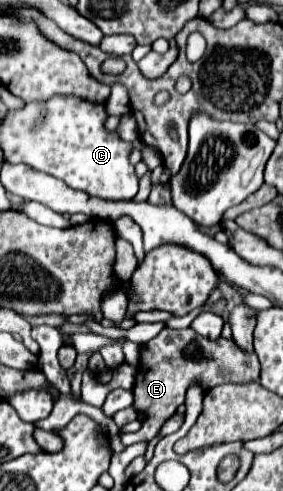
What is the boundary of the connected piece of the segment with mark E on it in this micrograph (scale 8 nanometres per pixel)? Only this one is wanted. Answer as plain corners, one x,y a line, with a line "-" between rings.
163,328
153,340
141,346
141,362
137,366
137,378
135,378
135,408
147,410
147,422
143,422
139,432
121,432
123,446
129,446
133,442
141,440
153,440
165,420
169,420
177,406
185,402
185,392
193,384
193,380
199,380
203,390
223,384
223,382
251,382
259,378
257,358
255,354
241,352
239,346
233,340
217,338
207,340
199,334
195,334
191,328
185,330
173,330

